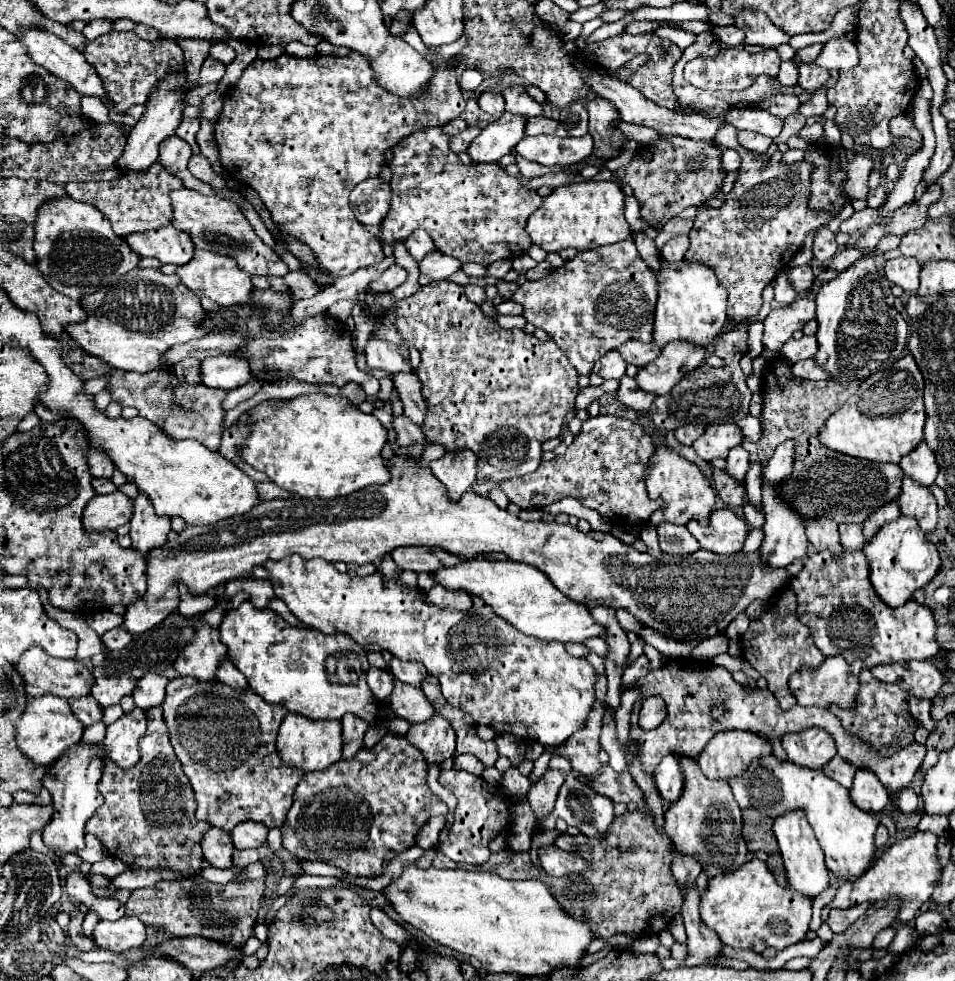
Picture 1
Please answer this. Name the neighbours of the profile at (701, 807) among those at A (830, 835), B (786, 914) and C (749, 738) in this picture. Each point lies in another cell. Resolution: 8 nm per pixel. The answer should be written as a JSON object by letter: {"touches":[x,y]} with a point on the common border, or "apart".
{"A":{"touches":[733,795]},"B":{"touches":[727,871]},"C":{"touches":[705,775]}}

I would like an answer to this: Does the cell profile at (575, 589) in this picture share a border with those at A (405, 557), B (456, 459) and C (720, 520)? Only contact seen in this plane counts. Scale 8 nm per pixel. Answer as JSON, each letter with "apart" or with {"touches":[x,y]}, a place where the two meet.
{"A":{"touches":[404,546]},"B":{"touches":[445,487]},"C":{"touches":[719,553]}}

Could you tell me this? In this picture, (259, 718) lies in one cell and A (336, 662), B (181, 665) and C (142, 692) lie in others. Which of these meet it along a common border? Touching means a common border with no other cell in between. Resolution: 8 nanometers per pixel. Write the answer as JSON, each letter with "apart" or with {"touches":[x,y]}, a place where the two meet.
{"A":{"touches":[267,701]},"B":{"touches":[197,678]},"C":{"touches":[165,693]}}

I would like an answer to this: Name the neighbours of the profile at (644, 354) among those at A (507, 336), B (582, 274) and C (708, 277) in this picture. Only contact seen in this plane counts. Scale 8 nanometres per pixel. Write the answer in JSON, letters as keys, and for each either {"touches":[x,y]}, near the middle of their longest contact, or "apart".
{"A":"apart","B":{"touches":[633,339]},"C":{"touches":[657,345]}}

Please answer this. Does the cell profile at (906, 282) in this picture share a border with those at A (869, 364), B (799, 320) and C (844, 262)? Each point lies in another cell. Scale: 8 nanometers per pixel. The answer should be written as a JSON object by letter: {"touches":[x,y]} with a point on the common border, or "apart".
{"A":{"touches":[886,278]},"B":"apart","C":"apart"}

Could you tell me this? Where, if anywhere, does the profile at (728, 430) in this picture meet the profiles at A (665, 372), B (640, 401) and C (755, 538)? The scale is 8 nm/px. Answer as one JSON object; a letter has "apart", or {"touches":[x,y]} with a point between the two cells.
{"A":"apart","B":"apart","C":"apart"}

